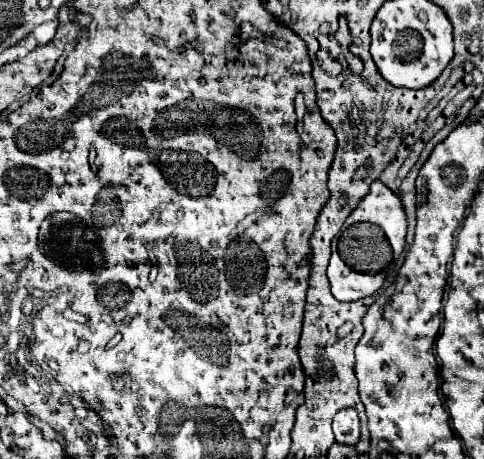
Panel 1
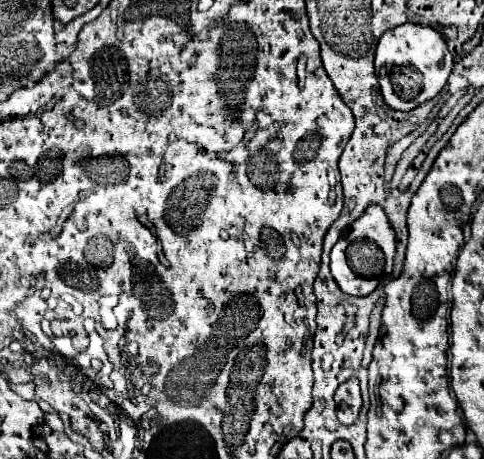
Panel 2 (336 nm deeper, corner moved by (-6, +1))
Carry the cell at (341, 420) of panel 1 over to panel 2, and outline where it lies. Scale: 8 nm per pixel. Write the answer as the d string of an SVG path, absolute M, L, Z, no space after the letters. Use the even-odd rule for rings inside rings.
M349 378L347 382L343 382L337 392L335 392L335 402L337 402L337 418L341 424L351 426L361 410L361 392L359 392L359 380L357 378Z

